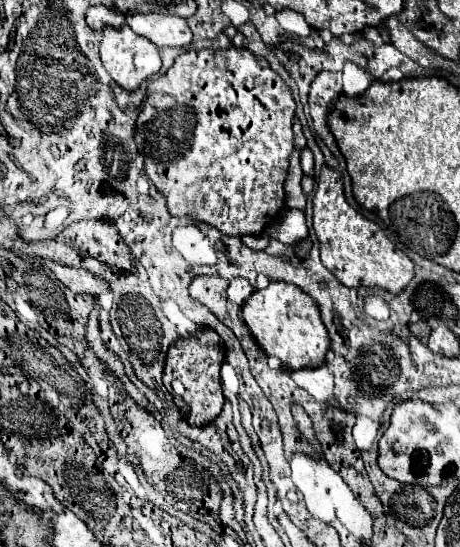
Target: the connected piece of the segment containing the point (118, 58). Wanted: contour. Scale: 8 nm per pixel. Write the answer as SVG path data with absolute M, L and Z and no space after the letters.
M106 25L102 29L102 41L100 41L100 59L106 67L106 71L110 73L110 77L126 91L136 91L138 85L156 75L160 71L160 53L158 47L154 47L154 43L150 43L150 39L136 35L128 25L122 25L120 29L114 29L110 25Z

